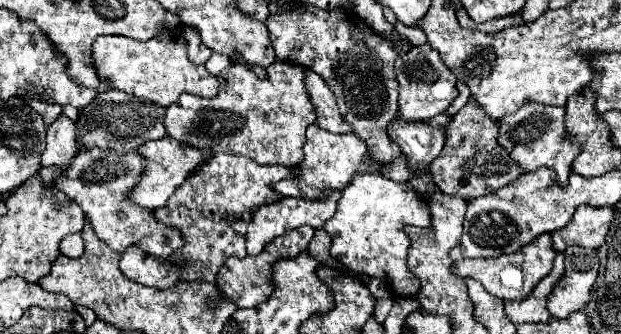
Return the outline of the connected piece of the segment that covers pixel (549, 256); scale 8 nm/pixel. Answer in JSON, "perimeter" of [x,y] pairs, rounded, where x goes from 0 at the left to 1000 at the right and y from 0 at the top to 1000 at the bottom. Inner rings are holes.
{"perimeter":[[[873,698],[857,728],[844,734],[841,746],[834,746],[824,763],[808,763],[808,769],[795,769],[795,775],[770,769],[770,775],[738,781],[731,793],[731,817],[738,817],[741,829],[760,829],[760,835],[773,841],[786,877],[792,877],[812,901],[815,895],[841,901],[844,889],[853,883],[853,871],[866,853],[866,841],[886,817],[892,769],[895,769],[895,751],[889,740],[889,710],[886,710],[886,698]]]}

